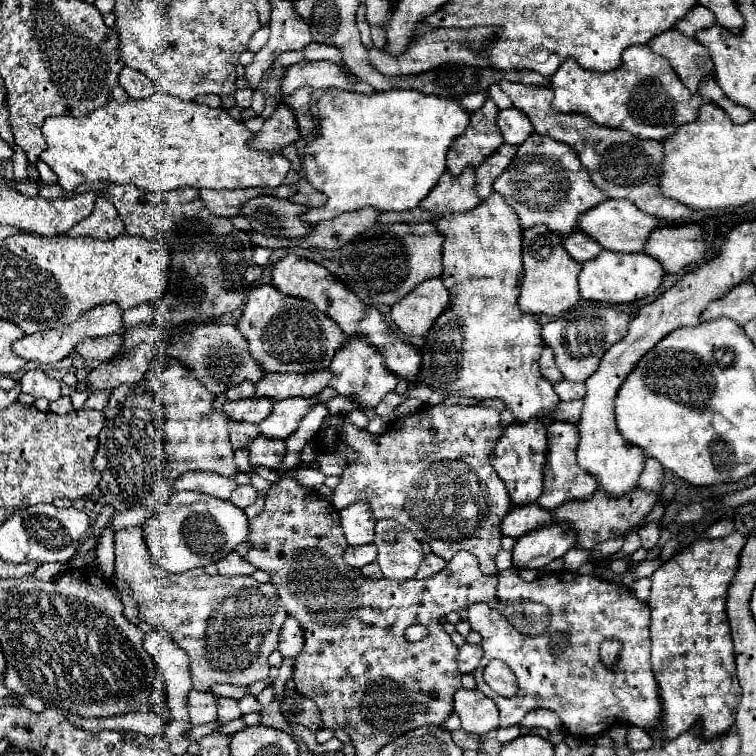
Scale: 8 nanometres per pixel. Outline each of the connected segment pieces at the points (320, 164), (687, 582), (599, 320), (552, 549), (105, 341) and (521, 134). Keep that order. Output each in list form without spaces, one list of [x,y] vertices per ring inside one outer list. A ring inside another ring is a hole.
[[[329,89],[317,101],[317,113],[317,137],[305,145],[303,173],[315,189],[327,195],[327,203],[299,215],[305,223],[311,225],[335,219],[345,211],[357,211],[363,207],[375,207],[379,211],[407,211],[417,207],[417,203],[429,195],[429,191],[447,169],[445,155],[451,147],[451,141],[469,125],[469,113],[455,99],[421,95],[419,91],[407,89],[371,95]]]
[[[733,531],[723,539],[695,539],[681,551],[677,551],[671,559],[667,559],[653,575],[651,575],[651,663],[653,673],[659,683],[659,693],[663,699],[663,721],[659,739],[673,739],[693,727],[697,721],[703,723],[703,735],[717,737],[727,731],[735,723],[735,711],[741,695],[741,687],[735,673],[735,657],[733,643],[725,613],[727,587],[737,569],[737,557],[741,547],[745,545],[745,535],[741,531]]]
[[[581,303],[543,327],[543,339],[553,349],[559,371],[567,381],[585,381],[591,377],[603,357],[603,353],[623,339],[629,327],[629,315],[611,307],[597,307]]]
[[[557,521],[551,527],[541,527],[539,531],[531,531],[523,535],[523,539],[515,541],[513,547],[513,567],[517,569],[541,569],[557,557],[563,557],[575,545],[575,533],[567,525],[559,525]]]
[[[107,335],[99,339],[83,339],[75,351],[85,359],[97,359],[97,361],[109,361],[113,359],[121,349],[121,335]]]
[[[515,107],[501,109],[497,115],[497,125],[501,129],[505,143],[509,145],[521,145],[533,133],[531,121]]]

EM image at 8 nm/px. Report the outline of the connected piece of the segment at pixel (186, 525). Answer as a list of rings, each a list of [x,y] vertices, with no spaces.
[[[193,491],[171,495],[171,499],[143,523],[143,535],[151,561],[171,573],[183,573],[217,563],[227,553],[231,553],[237,543],[243,543],[247,539],[247,533],[249,519],[243,509],[235,507],[229,501]]]

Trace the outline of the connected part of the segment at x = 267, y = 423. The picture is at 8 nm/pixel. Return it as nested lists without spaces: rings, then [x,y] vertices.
[[[283,399],[275,401],[271,415],[259,423],[261,435],[271,439],[285,439],[301,425],[303,417],[313,407],[313,399]]]

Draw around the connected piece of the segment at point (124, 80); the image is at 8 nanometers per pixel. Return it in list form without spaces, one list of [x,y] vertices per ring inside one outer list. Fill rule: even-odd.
[[[127,65],[119,73],[119,83],[127,91],[127,95],[133,99],[145,99],[157,91],[155,85],[151,83],[151,79],[147,79],[147,75],[143,75],[141,71],[135,71]]]

